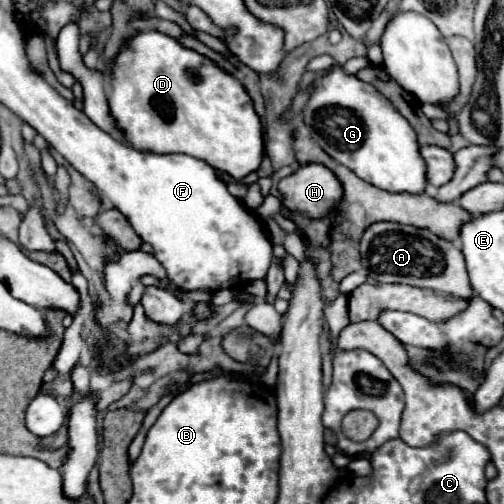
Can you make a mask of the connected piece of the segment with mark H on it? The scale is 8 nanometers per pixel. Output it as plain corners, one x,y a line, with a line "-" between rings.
309,163
285,177
279,183
279,191
287,209
315,219
329,215
343,197
337,175
329,167
317,163

